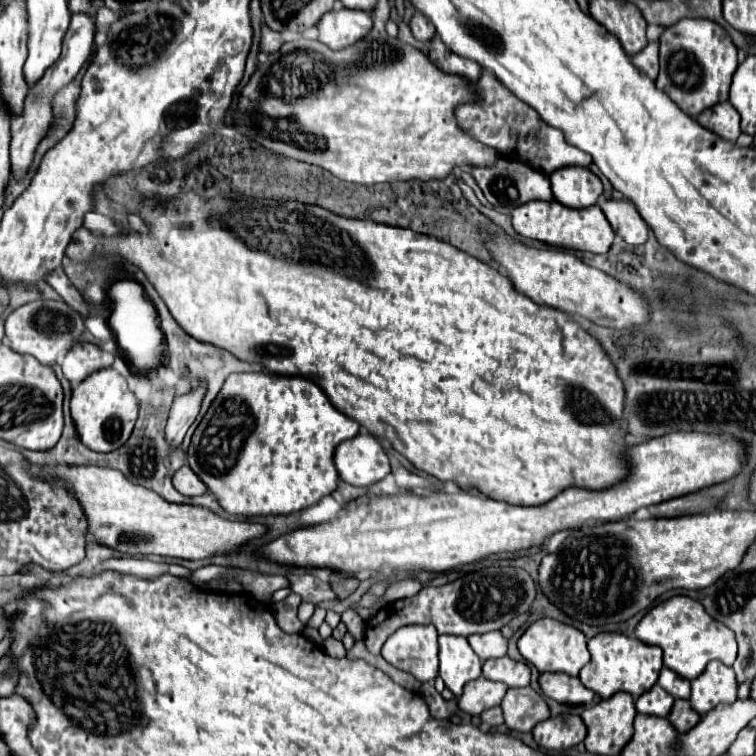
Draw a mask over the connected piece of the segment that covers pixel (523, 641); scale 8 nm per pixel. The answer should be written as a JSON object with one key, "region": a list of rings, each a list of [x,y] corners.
{"region":[[[541,618],[541,620],[533,622],[525,630],[525,634],[519,638],[517,646],[519,646],[521,656],[527,662],[531,662],[539,672],[565,672],[569,676],[577,676],[579,670],[591,660],[585,634],[575,626],[563,624],[553,618]]]}

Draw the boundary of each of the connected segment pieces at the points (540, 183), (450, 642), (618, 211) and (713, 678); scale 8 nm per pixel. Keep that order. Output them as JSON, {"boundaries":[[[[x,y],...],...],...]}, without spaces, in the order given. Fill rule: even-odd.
{"boundaries":[[[[499,158],[495,162],[495,166],[491,166],[491,168],[473,168],[473,178],[475,178],[477,186],[483,190],[489,204],[497,210],[507,210],[507,208],[511,210],[511,184],[517,190],[515,204],[525,204],[525,202],[531,202],[531,200],[553,200],[549,178],[545,174],[533,170],[531,166],[519,162],[519,160]]],[[[439,636],[439,676],[459,698],[469,680],[481,676],[481,660],[463,636]]],[[[607,200],[601,204],[601,210],[603,210],[605,218],[609,220],[613,232],[619,234],[627,244],[633,244],[633,246],[645,244],[649,226],[643,222],[643,218],[635,210],[635,206],[631,206],[631,202]]],[[[719,660],[707,664],[705,672],[691,682],[691,706],[703,716],[717,704],[731,704],[737,700],[737,680],[733,668]]]]}

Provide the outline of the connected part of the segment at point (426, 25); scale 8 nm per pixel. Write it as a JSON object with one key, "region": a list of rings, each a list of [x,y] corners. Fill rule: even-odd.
{"region":[[[415,10],[415,14],[413,14],[409,26],[411,26],[413,36],[415,36],[417,40],[425,42],[425,44],[429,44],[429,40],[435,36],[435,26],[433,26],[419,10]]]}

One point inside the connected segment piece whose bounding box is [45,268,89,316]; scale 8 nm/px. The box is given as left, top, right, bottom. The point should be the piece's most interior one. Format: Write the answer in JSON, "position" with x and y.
{"position":[57,280]}

